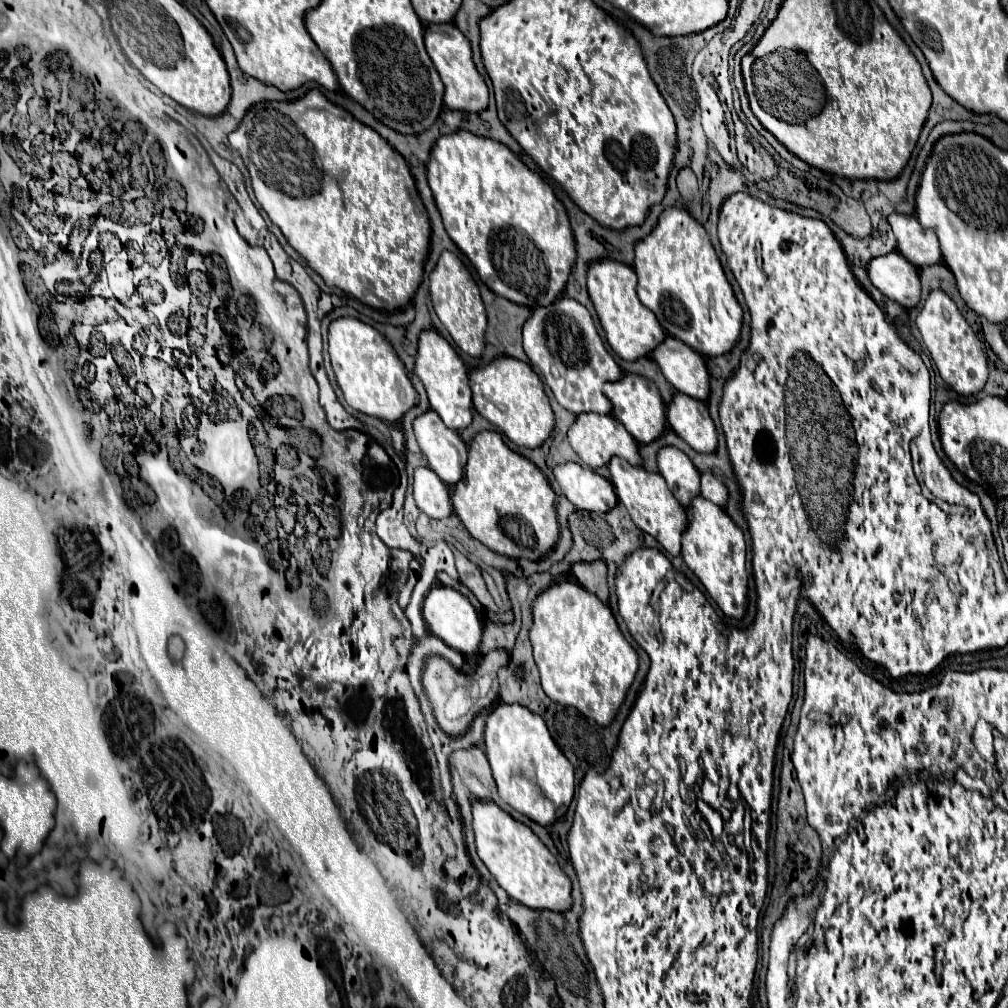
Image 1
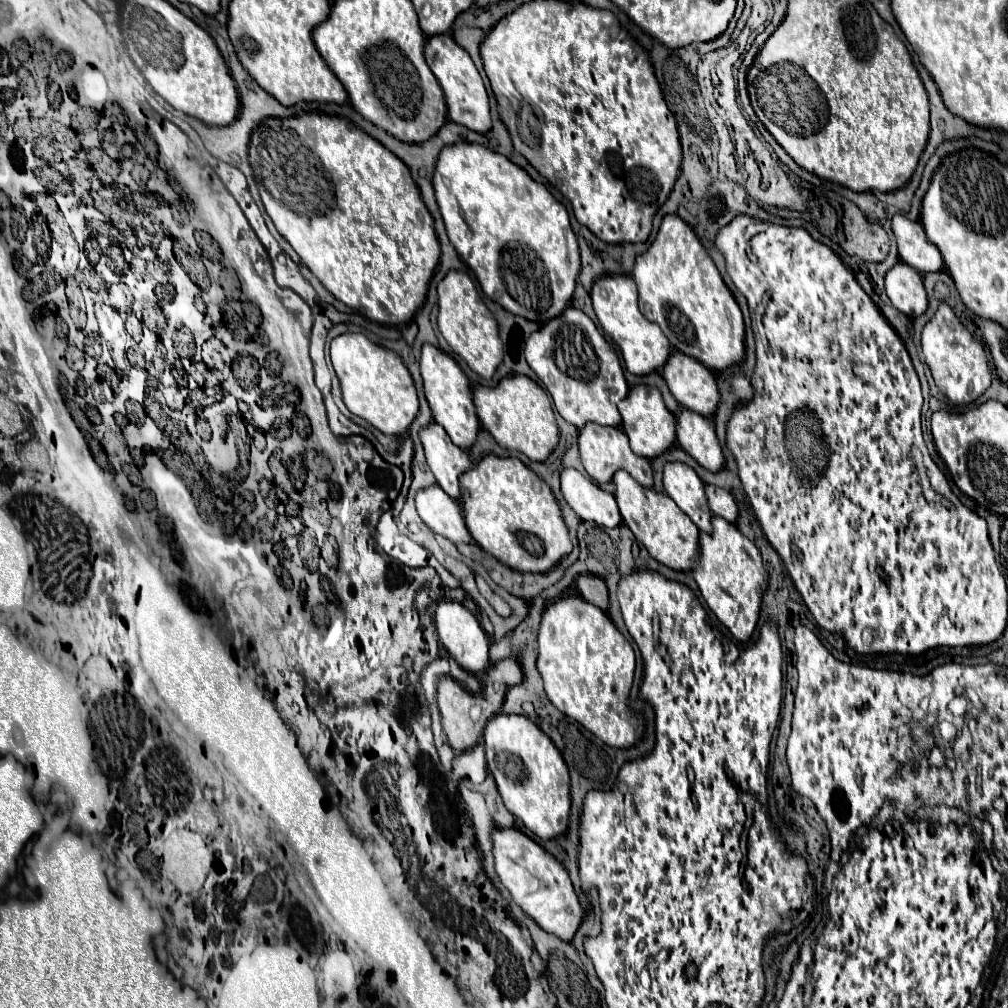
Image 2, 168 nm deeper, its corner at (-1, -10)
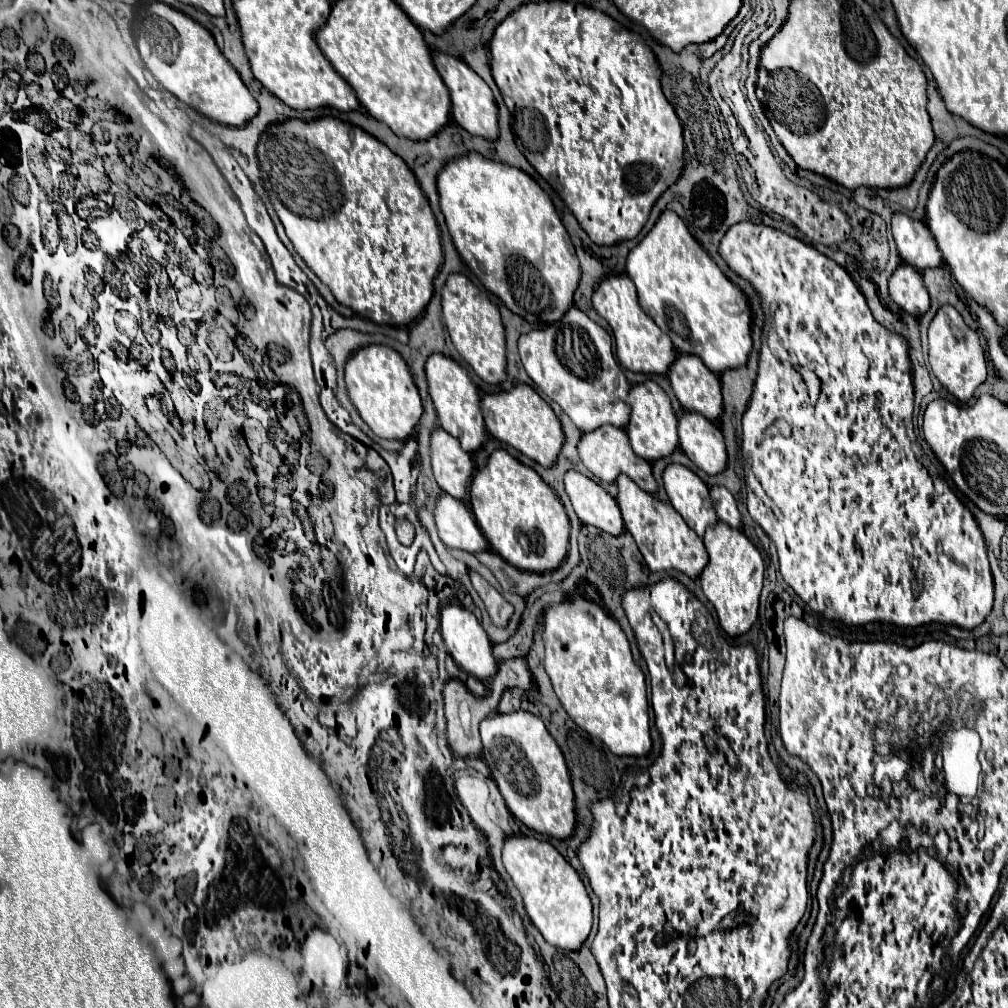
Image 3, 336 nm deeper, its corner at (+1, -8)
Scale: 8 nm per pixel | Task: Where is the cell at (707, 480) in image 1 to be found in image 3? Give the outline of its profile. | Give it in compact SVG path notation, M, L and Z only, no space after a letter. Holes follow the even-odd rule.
M710 487L710 497L720 521L728 523L734 529L740 529L740 511L726 487Z

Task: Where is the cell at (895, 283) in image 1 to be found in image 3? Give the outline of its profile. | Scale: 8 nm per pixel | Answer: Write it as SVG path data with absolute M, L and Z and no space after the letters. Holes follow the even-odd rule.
M898 265L888 281L888 287L890 299L906 313L920 317L930 309L930 297L922 283L922 275L912 265Z

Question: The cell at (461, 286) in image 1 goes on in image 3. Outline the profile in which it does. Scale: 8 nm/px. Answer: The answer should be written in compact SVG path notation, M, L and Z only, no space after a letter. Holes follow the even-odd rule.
M462 273L448 275L442 287L442 315L460 357L486 383L502 383L506 373L506 335L498 307Z

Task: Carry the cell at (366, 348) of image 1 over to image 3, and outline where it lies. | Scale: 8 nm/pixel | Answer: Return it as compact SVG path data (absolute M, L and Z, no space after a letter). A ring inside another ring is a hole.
M366 345L348 357L346 395L366 425L382 439L408 439L422 417L422 401L408 365L398 351L386 345Z

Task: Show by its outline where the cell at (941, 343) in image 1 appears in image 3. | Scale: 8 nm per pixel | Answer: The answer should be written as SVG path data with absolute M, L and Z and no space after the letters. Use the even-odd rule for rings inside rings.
M942 305L928 327L928 359L938 381L960 401L968 401L976 387L986 381L986 357L980 347L980 339L976 331L972 331L962 315L952 305Z

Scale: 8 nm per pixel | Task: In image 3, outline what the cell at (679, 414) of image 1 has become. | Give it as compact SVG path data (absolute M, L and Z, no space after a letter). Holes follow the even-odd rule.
M684 411L678 421L680 449L708 475L718 475L726 467L726 447L720 429L700 413Z

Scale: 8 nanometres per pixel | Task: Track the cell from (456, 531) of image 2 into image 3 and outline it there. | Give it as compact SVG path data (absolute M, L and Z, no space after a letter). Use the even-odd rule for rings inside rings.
M440 493L432 515L436 521L438 537L446 547L464 549L470 553L478 553L488 547L472 513L462 501L448 497L448 493Z

